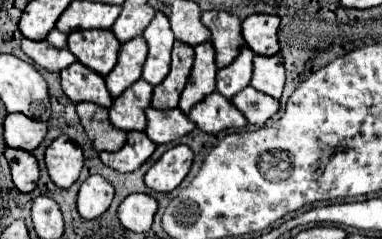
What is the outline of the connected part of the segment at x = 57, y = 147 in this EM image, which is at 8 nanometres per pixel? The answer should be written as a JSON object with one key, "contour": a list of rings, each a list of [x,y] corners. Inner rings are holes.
{"contour":[[[66,136],[56,138],[46,150],[46,166],[56,186],[70,188],[78,180],[78,174],[84,166],[84,156],[80,146]]]}

